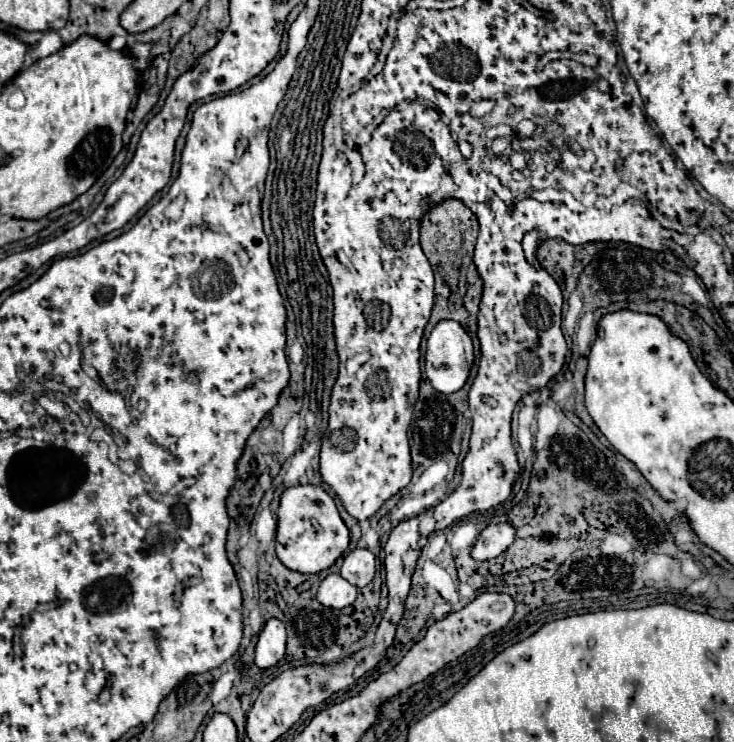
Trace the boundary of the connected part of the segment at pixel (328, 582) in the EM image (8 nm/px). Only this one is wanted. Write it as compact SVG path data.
M329 573L317 591L317 601L323 607L331 609L345 609L357 599L357 587L345 581L339 573Z

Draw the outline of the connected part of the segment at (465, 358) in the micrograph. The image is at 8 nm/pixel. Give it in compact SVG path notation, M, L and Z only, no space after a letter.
M453 319L439 321L427 339L427 351L425 351L425 373L427 373L427 379L431 381L431 385L441 393L459 391L469 379L473 359L475 359L475 355L473 355L471 333L467 329L463 329L459 321L453 321Z

